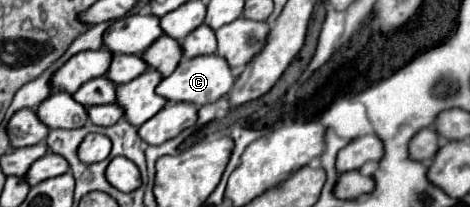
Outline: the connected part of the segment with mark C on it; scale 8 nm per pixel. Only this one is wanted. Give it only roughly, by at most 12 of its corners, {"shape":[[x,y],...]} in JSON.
{"shape":[[217,55],[183,57],[157,85],[171,103],[213,103],[235,77]]}

